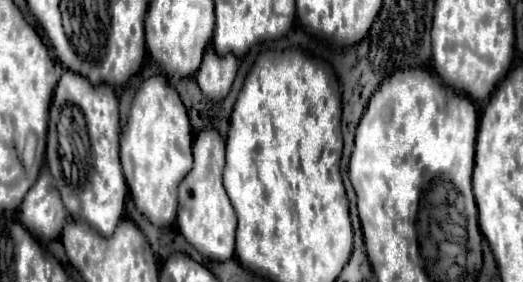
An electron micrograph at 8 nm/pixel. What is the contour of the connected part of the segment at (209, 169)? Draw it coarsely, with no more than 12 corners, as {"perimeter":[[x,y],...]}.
{"perimeter":[[226,142],[192,144],[178,230],[202,256],[234,256],[236,212],[222,184]]}

